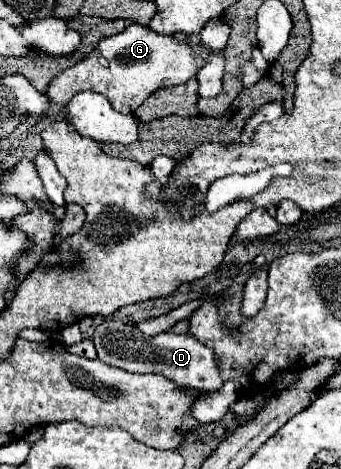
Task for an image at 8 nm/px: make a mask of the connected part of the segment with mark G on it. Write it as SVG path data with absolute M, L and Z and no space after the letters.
M131 24L123 32L103 38L91 54L57 74L49 82L45 94L53 104L65 106L77 92L93 90L103 94L117 112L133 114L135 108L155 90L177 86L197 76L199 58L207 58L207 54L211 52L205 46L197 46L193 52L191 46L179 46L173 36L161 36L147 26Z

